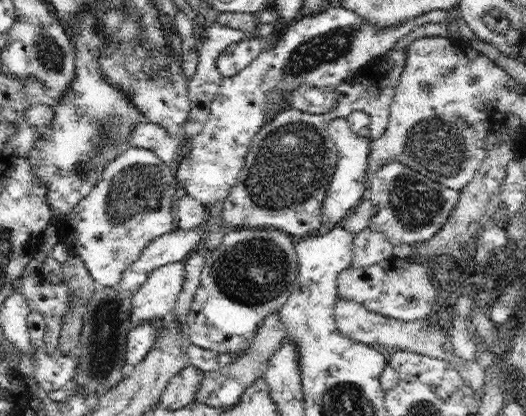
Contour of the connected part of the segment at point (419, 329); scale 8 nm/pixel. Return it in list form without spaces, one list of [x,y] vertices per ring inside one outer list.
[[[339,297],[333,308],[335,325],[348,339],[353,339],[368,346],[383,346],[388,349],[399,349],[416,354],[426,355],[430,358],[446,360],[456,369],[461,370],[464,381],[469,385],[477,395],[481,397],[482,387],[484,387],[485,369],[478,366],[476,359],[472,362],[462,362],[454,356],[452,341],[446,332],[446,328],[440,326],[424,325],[424,320],[401,321],[396,320],[380,313],[366,309],[362,303],[344,300]]]

